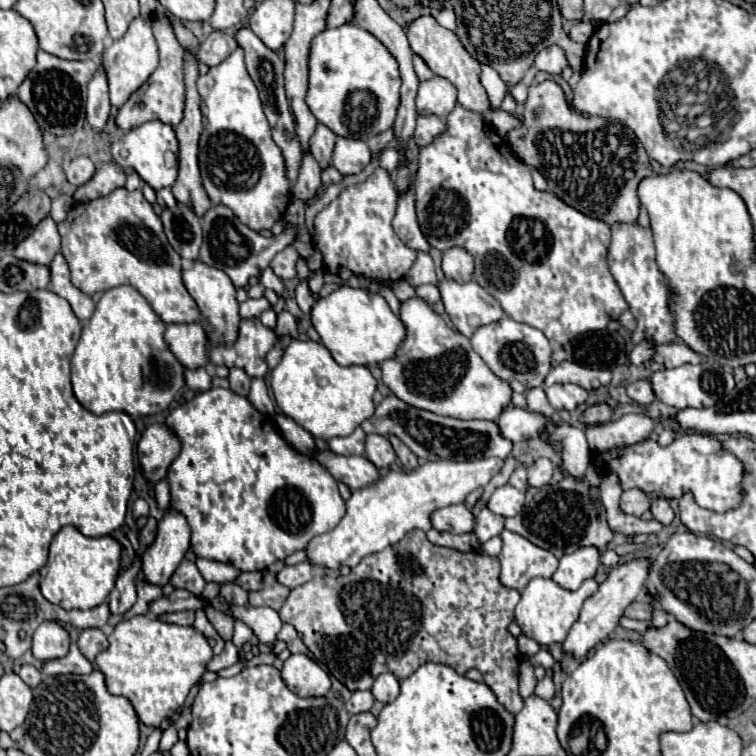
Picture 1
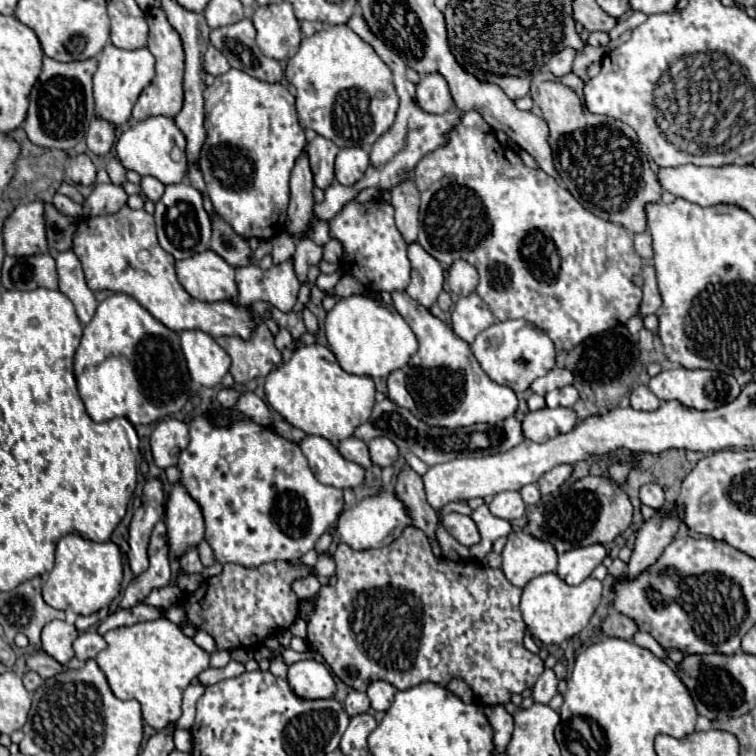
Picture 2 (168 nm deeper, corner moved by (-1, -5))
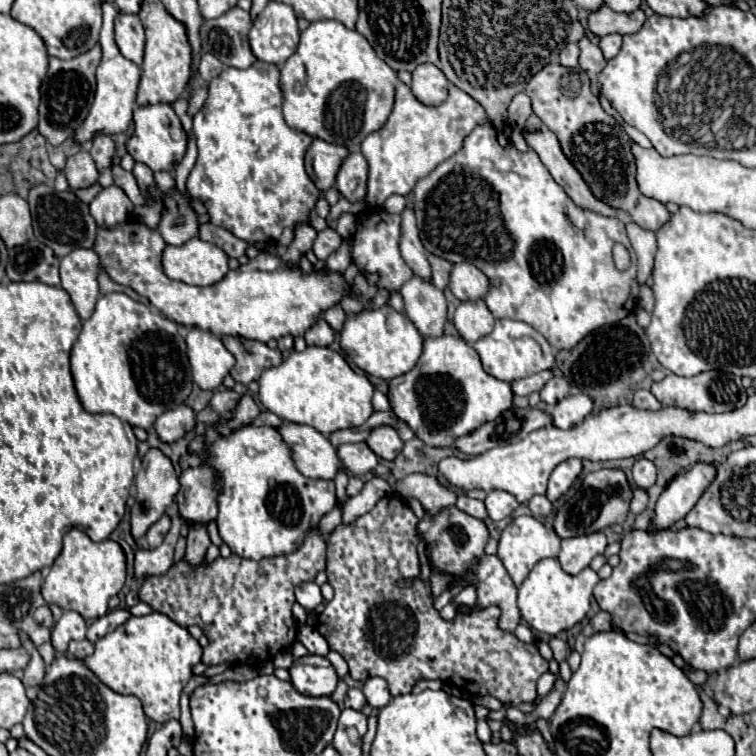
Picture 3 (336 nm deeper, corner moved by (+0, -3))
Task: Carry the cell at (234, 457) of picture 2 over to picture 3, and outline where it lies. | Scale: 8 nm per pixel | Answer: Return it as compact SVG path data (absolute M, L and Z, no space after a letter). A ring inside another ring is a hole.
M242 426L228 436L220 436L214 442L206 442L204 434L194 436L188 450L198 456L206 456L206 466L216 470L222 488L218 494L218 532L224 544L240 558L262 560L268 556L282 556L296 552L312 528L318 526L320 518L336 508L336 492L332 480L312 480L298 472L290 446L282 440L276 428L270 426Z

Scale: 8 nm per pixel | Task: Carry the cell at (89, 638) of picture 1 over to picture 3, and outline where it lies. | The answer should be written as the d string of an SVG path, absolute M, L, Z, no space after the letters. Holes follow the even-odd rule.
M72 640L70 646L68 646L68 652L74 656L74 658L86 658L94 652L94 644L90 640Z

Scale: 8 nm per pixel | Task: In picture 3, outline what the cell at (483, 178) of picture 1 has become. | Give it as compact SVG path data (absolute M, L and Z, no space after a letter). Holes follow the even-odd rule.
M478 124L464 138L460 152L416 182L414 212L426 252L452 264L470 262L480 268L490 280L490 290L484 302L492 316L530 324L552 348L570 350L588 332L606 324L616 324L636 306L636 254L628 242L626 224L618 218L576 206L554 182L534 150L518 152L508 136L498 134L488 124ZM616 242L624 244L630 252L630 266L626 270L614 266L612 248Z

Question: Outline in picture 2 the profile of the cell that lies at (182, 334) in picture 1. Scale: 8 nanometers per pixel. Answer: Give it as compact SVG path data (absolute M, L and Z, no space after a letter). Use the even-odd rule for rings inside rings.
M201 330L181 332L181 348L187 358L191 378L205 388L217 386L231 366L229 354L215 342L213 336Z

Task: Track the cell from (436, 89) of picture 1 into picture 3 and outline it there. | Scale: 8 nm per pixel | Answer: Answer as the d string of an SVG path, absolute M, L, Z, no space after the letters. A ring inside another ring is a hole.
M420 64L412 72L412 92L426 106L438 106L448 98L448 78L434 64Z

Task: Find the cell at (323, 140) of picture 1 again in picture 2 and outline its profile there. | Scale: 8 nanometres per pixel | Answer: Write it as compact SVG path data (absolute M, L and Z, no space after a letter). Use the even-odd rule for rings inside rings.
M315 136L307 144L307 154L309 154L311 172L313 172L313 182L321 190L331 186L333 180L335 180L333 164L335 164L337 152L339 152L339 148L331 140L327 140L323 136Z

